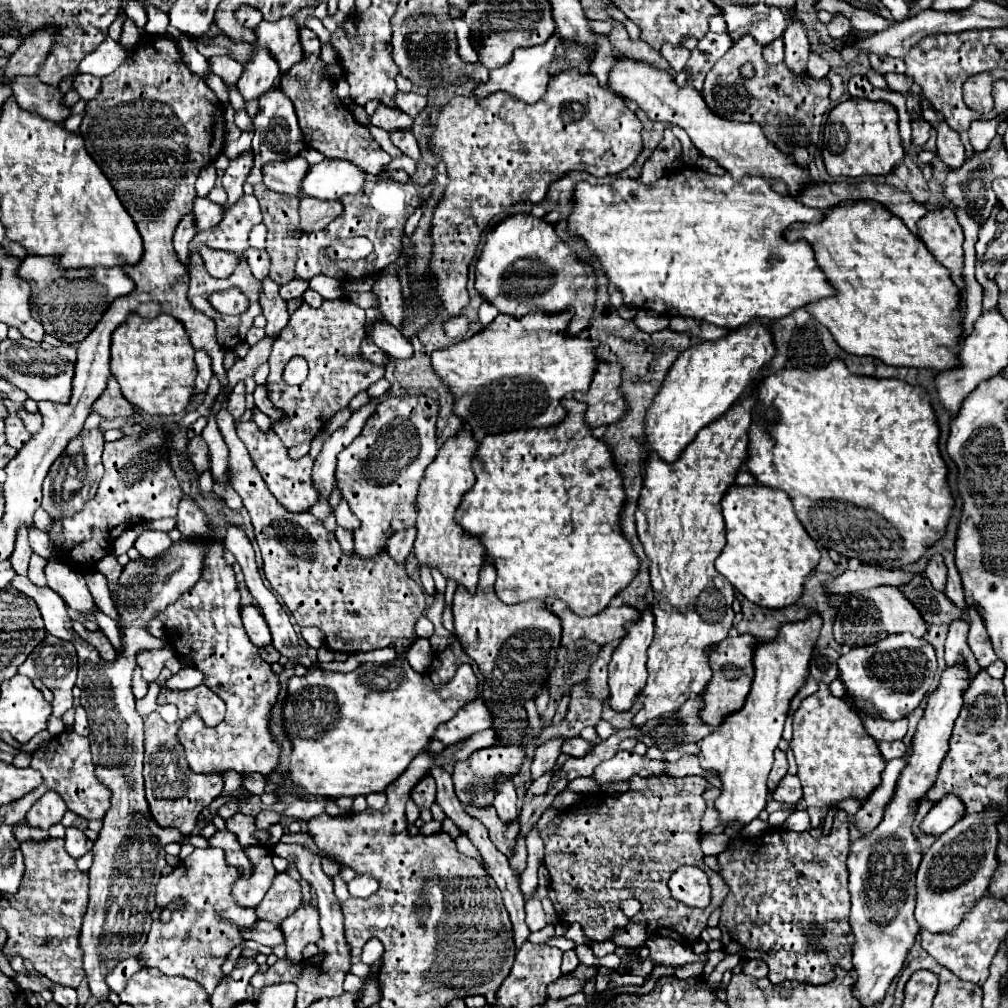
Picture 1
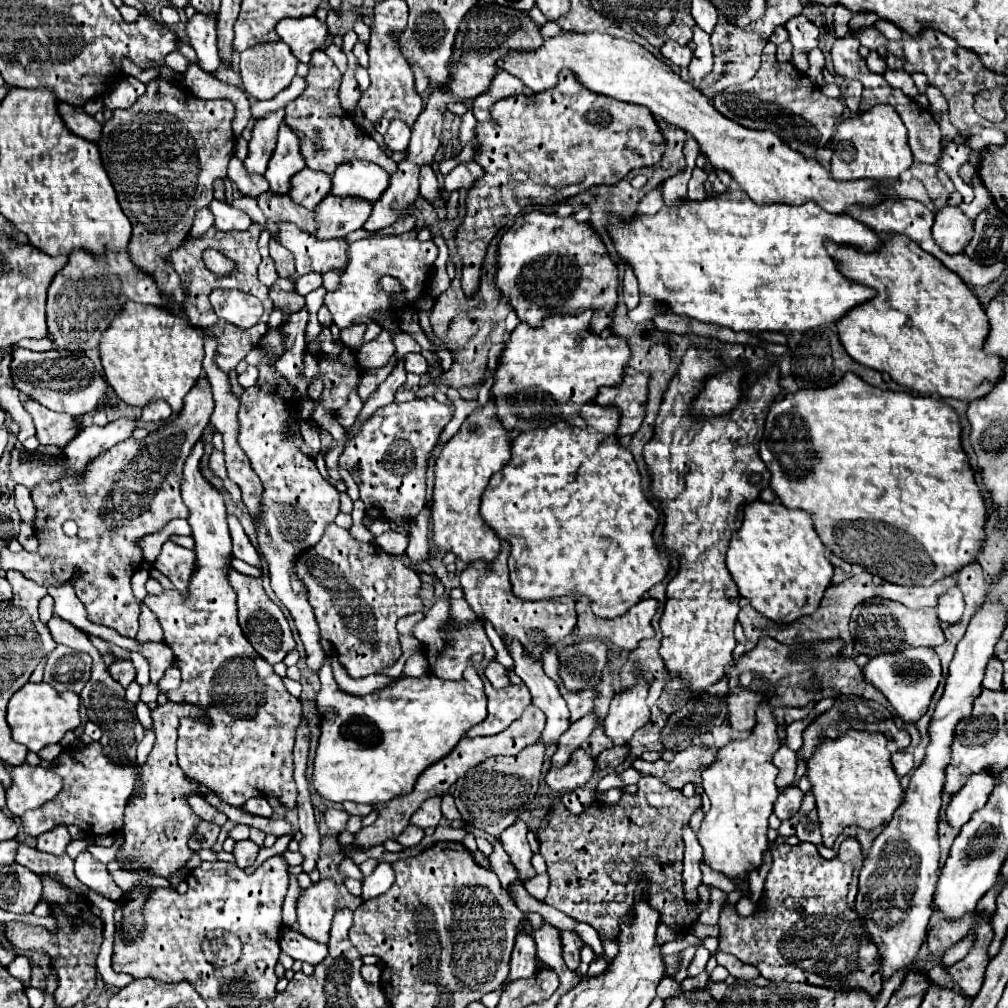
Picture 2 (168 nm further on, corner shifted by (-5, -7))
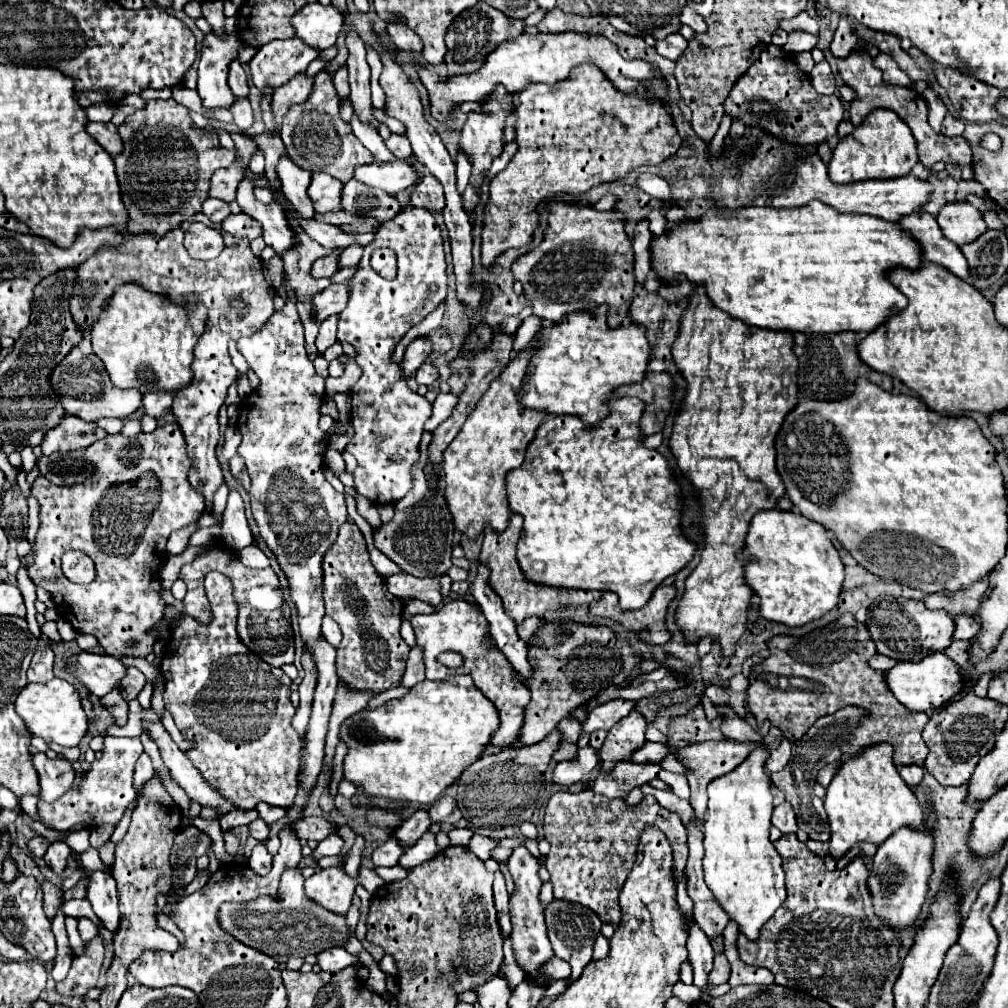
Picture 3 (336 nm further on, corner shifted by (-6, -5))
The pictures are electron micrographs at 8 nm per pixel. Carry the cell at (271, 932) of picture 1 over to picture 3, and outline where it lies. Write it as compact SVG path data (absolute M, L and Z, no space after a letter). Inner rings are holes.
M329 948L329 950L323 950L317 954L317 966L321 970L329 970L329 972L337 972L353 962L357 962L357 960L343 948Z

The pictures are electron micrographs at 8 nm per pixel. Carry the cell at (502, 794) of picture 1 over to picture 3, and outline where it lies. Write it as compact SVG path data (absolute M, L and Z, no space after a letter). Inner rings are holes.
M515 846L513 848L513 854L509 856L507 860L507 868L515 880L515 892L511 896L511 902L509 902L509 908L511 908L511 922L513 922L513 932L511 932L511 938L513 938L513 952L515 952L515 958L519 962L519 966L527 972L527 978L533 980L535 984L543 984L547 986L547 978L539 976L539 966L549 960L553 956L553 950L551 950L551 944L549 944L549 938L547 938L547 926L545 926L545 916L543 916L543 908L539 904L539 888L541 888L541 878L539 878L539 860L523 846Z

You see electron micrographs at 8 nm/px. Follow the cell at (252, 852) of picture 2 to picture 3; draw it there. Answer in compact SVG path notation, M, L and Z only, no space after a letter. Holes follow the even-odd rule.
M257 844L253 850L251 850L251 856L249 856L249 868L253 868L257 874L265 876L269 870L271 870L271 854L267 852L265 844Z

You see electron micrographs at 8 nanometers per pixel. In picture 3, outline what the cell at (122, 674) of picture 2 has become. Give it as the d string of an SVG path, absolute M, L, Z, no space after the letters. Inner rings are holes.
M129 666L127 672L125 672L125 676L123 676L123 682L119 684L123 698L127 702L133 700L133 698L137 698L137 694L143 690L143 686L145 686L145 676L137 668Z

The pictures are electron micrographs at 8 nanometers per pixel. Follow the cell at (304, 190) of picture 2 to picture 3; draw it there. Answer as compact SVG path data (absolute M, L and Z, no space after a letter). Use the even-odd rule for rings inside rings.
M315 172L309 186L309 198L317 212L337 212L339 210L339 196L343 190L343 182L327 176L323 172Z

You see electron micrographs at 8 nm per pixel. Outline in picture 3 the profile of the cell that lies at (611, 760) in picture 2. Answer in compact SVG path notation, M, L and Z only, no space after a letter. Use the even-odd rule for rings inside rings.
M645 742L643 748L639 748L639 752L635 752L635 756L631 758L631 762L661 762L667 752L669 752L667 744Z

